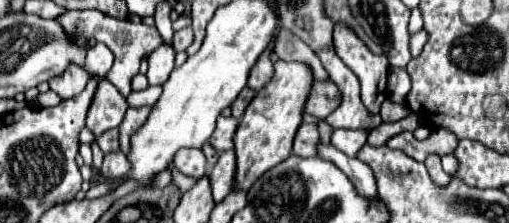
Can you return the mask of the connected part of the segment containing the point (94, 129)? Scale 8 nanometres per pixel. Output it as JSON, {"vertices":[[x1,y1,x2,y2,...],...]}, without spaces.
{"vertices":[[100,78,98,90,94,94,94,101,91,103,90,112,88,112,86,126,98,140,106,130,120,126,126,110,128,110,126,98,114,88,114,84]]}

